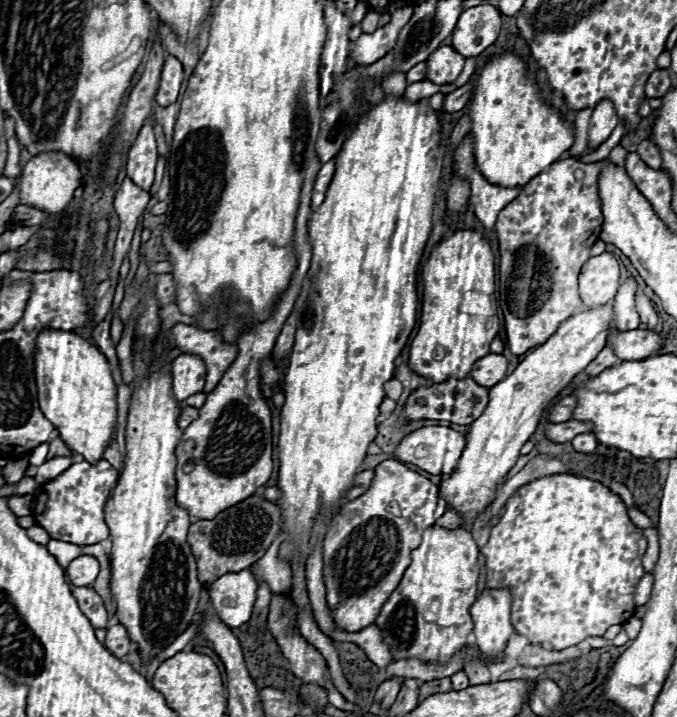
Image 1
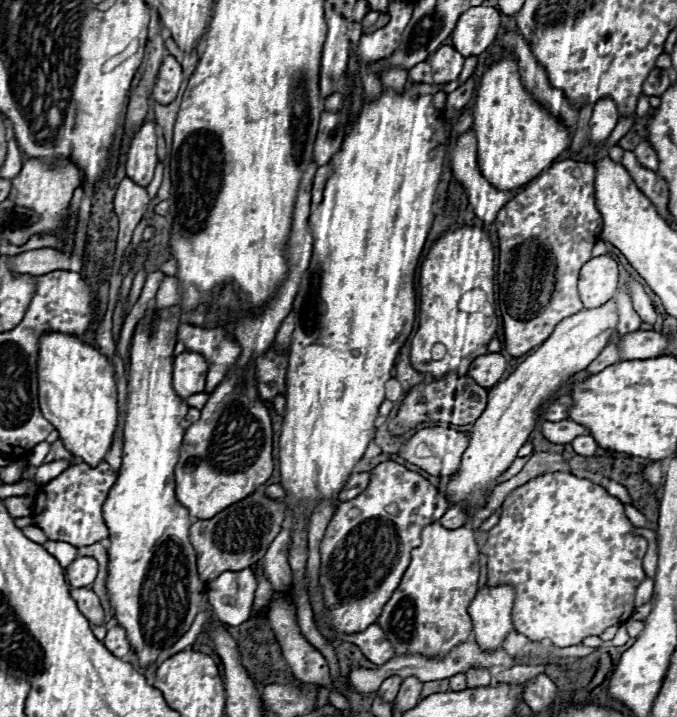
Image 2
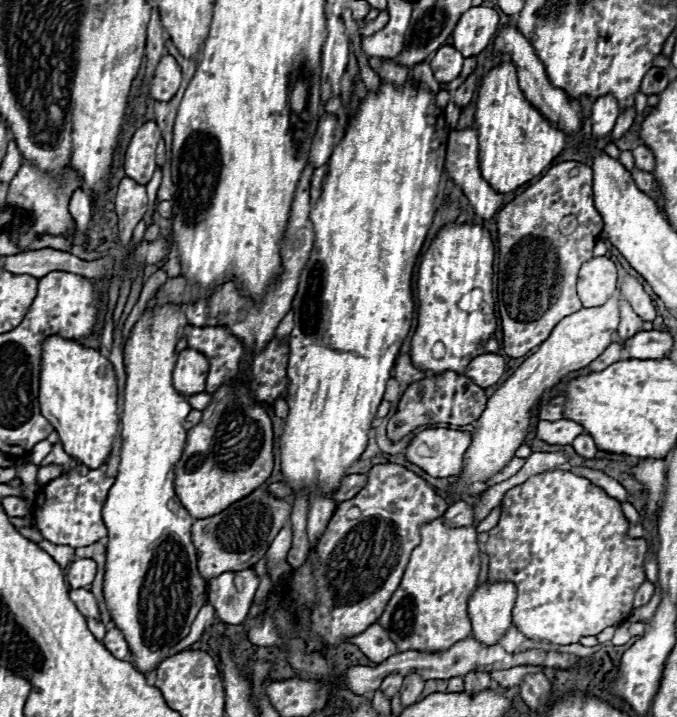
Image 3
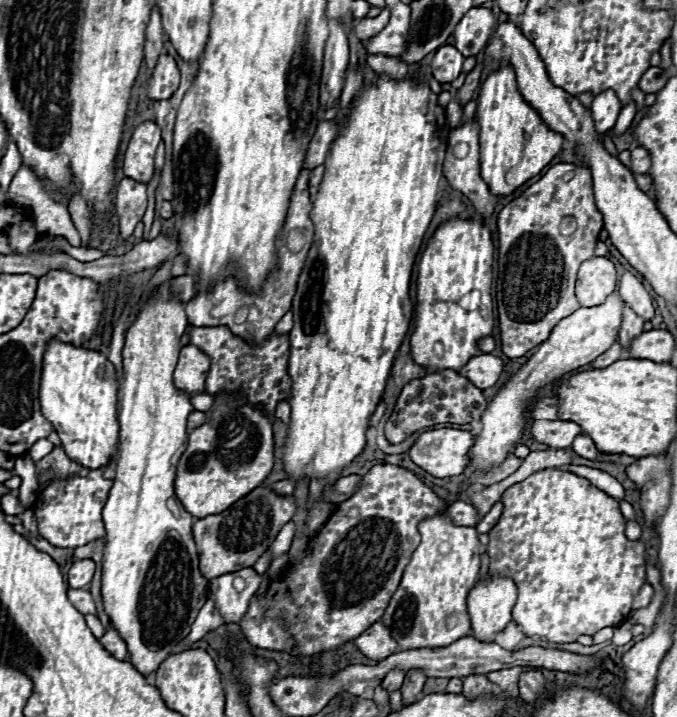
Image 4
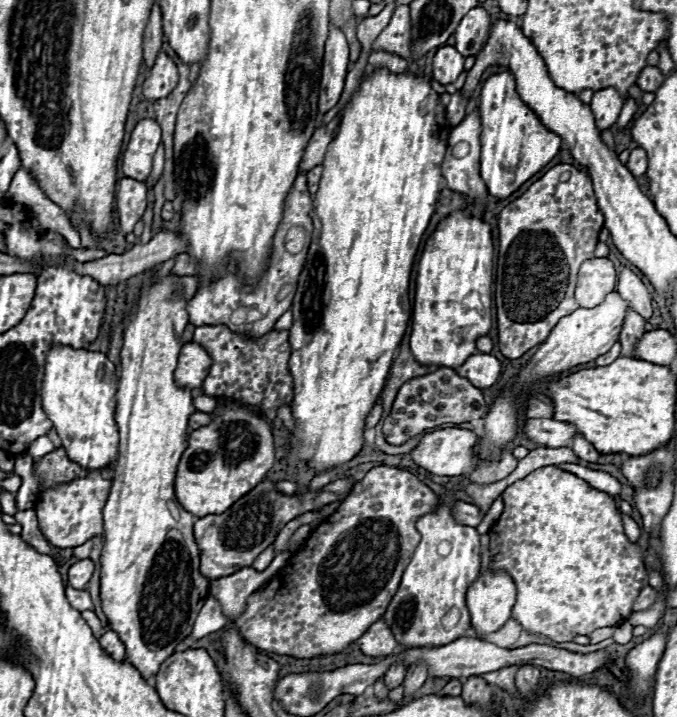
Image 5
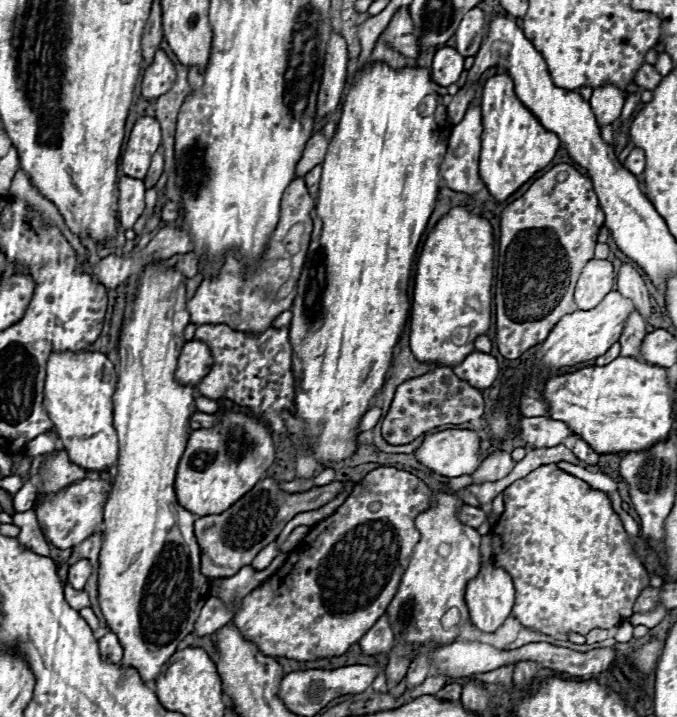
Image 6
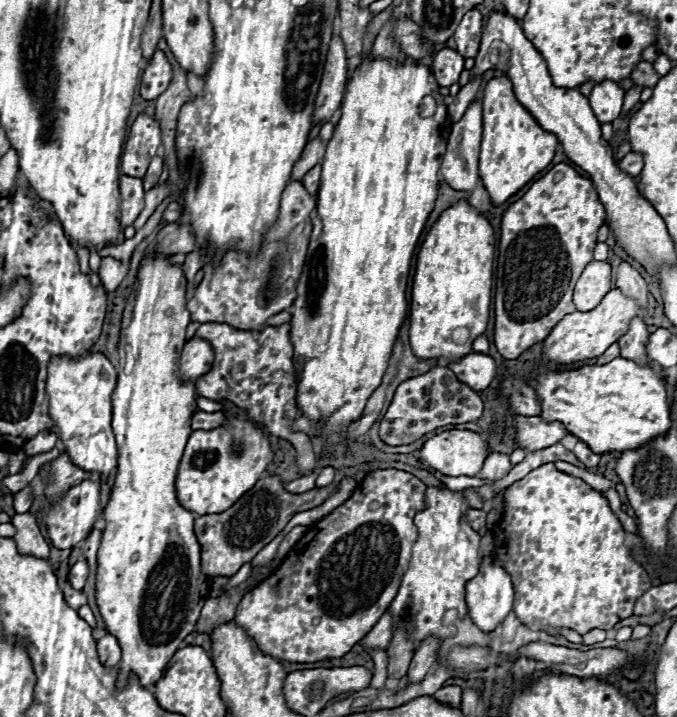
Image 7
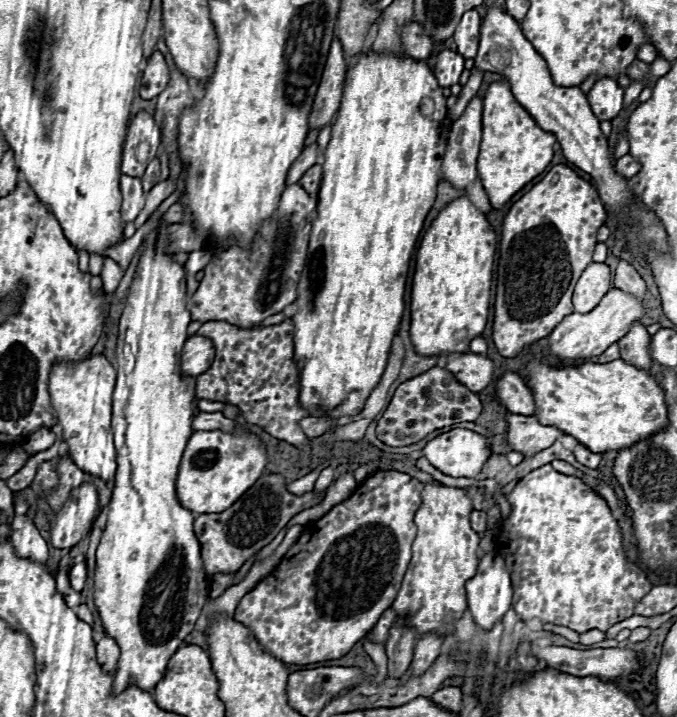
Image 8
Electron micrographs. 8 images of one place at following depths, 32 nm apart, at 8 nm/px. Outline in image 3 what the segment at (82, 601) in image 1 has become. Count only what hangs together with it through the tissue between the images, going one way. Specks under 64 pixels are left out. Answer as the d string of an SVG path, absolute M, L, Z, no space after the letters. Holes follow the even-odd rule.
M86 588L70 590L70 598L86 618L94 618L96 622L100 622L100 608L98 608L98 602L90 590L86 590Z

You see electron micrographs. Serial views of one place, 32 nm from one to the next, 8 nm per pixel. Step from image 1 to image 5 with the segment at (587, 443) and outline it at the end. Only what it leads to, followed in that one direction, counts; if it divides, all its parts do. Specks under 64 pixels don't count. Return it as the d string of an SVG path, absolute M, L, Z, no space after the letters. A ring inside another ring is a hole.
M580 434L574 438L572 450L574 450L574 454L576 454L578 458L582 458L582 460L588 460L588 462L596 462L596 460L598 460L596 448L594 448L584 436L580 436Z

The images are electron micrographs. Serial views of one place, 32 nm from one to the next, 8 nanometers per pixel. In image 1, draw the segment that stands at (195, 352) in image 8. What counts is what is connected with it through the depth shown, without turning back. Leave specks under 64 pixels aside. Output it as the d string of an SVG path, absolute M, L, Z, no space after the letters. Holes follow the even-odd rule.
M180 354L170 364L170 378L172 378L172 392L176 400L186 400L192 394L202 392L206 366L198 356Z

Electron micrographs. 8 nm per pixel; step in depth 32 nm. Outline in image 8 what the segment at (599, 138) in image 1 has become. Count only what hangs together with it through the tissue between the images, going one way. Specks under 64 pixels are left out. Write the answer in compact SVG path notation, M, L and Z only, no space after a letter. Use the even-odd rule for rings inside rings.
M612 78L598 80L588 94L588 102L598 120L616 118L618 112L622 110L622 98L624 98L624 88L620 88L618 82Z

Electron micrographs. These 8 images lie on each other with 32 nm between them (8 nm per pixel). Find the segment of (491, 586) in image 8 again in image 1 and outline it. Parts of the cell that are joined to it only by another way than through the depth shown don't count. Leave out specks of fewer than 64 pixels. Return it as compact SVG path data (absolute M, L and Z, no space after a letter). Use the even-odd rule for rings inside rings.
M484 590L470 608L476 644L486 658L502 656L508 638L514 634L510 604L512 596L508 590Z

